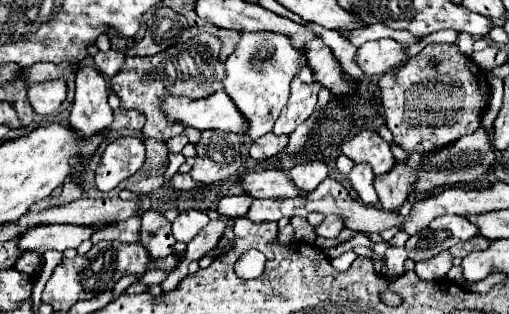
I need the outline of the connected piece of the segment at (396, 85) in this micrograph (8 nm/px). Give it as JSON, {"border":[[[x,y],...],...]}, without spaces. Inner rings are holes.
{"border":[[[433,43],[429,47],[433,47],[429,59],[419,61],[419,55],[415,55],[405,65],[385,73],[379,81],[387,127],[405,153],[425,155],[439,151],[459,137],[477,131],[485,113],[483,107],[487,107],[487,99],[483,97],[487,73],[467,59],[457,45]]]}

